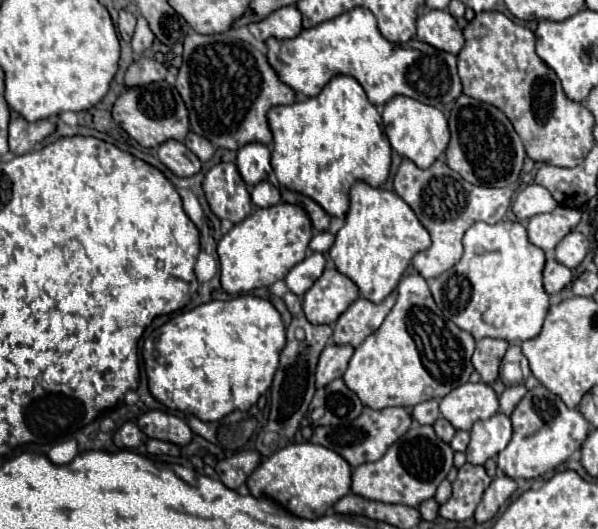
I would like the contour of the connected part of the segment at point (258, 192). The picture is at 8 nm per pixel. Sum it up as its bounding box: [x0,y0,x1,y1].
[250,180,282,208]

